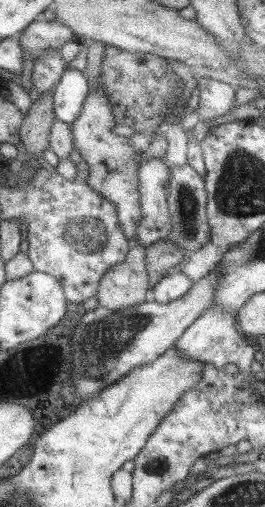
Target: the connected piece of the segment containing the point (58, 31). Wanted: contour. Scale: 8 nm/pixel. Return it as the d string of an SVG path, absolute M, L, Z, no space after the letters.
M54 18L52 21L36 21L20 35L25 52L34 58L44 56L48 50L62 50L70 40L78 39L73 28Z

